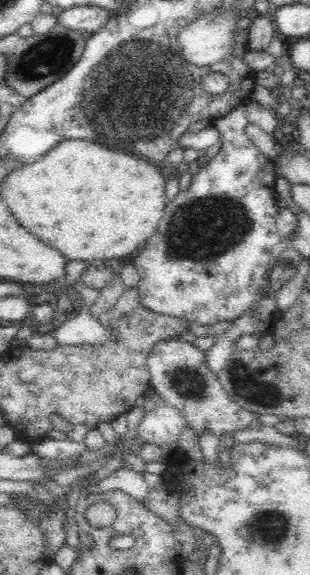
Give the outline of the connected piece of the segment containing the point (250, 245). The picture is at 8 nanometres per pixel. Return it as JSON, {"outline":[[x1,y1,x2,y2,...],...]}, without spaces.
{"outline":[[238,105,213,120,214,127,222,135,223,147,215,153,215,157,211,157,211,161,198,169,189,187,168,202,155,235,149,237,132,262,140,277,141,306,201,325,234,320,252,307,265,282,271,249,282,239,276,226,280,207,275,191,275,179,278,177,275,163,261,154,249,140,245,105]]}

